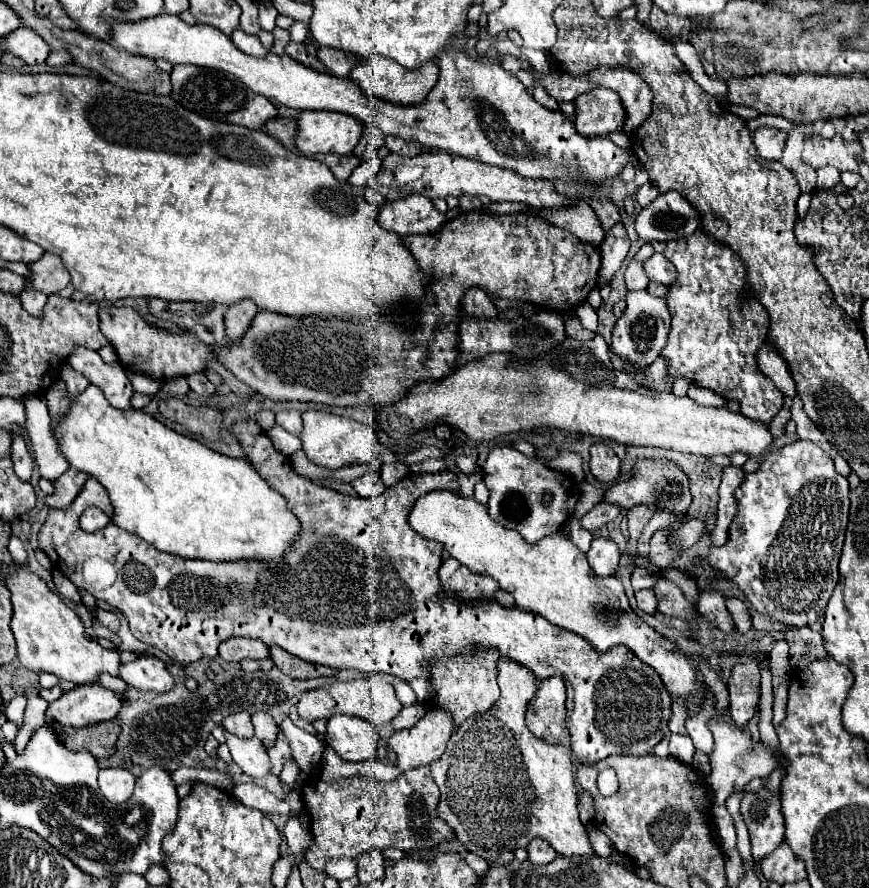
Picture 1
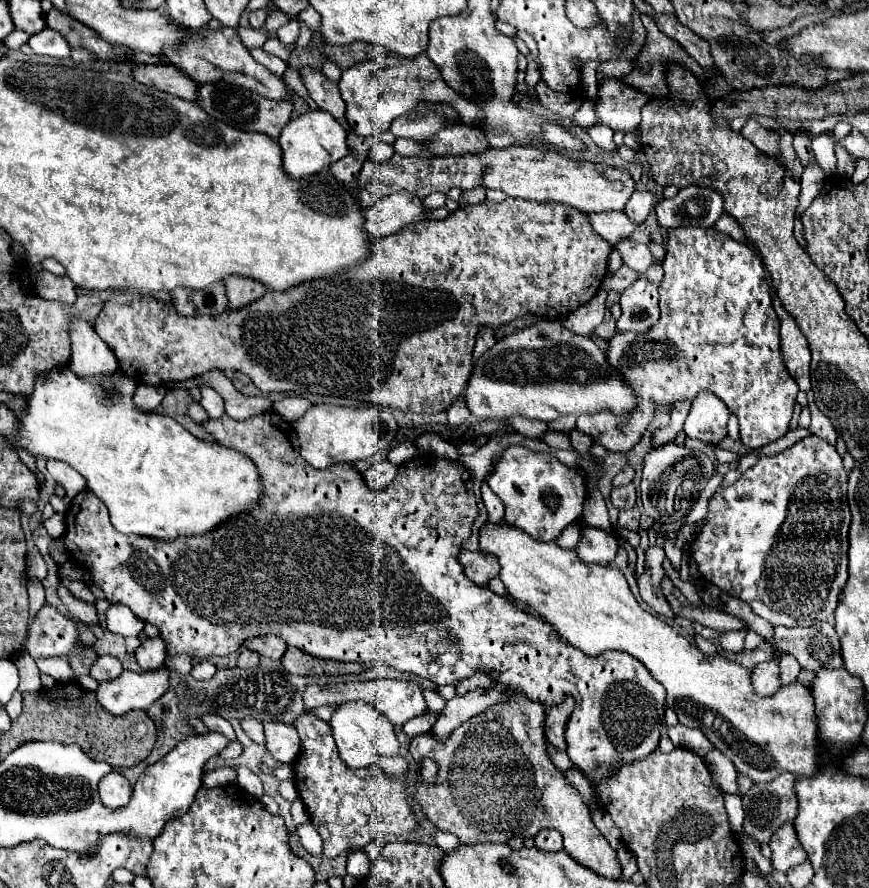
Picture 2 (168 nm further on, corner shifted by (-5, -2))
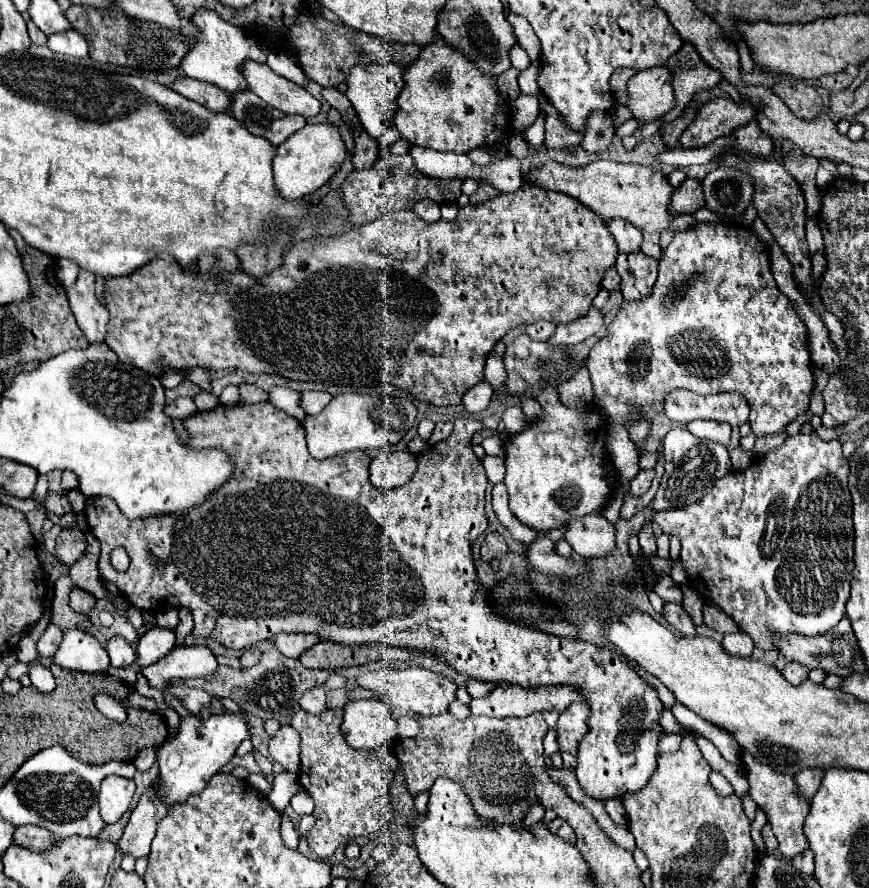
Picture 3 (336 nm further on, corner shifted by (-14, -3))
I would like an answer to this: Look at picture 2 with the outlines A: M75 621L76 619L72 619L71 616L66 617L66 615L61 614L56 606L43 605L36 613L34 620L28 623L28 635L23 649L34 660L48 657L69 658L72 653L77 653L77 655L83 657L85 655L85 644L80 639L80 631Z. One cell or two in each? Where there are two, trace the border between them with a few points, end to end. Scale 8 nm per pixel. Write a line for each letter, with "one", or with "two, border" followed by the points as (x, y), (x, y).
A: one

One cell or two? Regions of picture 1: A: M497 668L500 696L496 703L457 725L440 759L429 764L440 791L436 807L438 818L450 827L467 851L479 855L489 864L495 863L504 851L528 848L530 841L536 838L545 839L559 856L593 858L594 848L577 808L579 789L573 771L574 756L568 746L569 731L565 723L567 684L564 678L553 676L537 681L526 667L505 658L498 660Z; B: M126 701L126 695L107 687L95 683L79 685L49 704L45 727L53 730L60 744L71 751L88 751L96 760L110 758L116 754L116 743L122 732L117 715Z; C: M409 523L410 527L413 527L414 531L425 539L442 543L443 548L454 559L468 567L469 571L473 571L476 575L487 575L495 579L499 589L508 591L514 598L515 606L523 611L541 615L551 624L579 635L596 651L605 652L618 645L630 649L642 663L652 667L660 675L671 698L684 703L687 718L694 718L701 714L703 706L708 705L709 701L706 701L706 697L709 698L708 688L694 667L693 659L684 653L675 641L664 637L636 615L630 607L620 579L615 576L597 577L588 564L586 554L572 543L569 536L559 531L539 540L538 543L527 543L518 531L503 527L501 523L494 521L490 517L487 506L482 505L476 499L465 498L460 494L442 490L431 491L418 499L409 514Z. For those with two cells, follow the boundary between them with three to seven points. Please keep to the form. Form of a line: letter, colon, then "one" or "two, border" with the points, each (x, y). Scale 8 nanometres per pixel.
A: two, border (538, 681), (537, 689), (525, 713), (525, 722), (529, 730), (542, 741), (567, 745)
B: two, border (116, 718), (101, 720), (78, 727), (55, 721), (50, 726), (51, 728)
C: one

